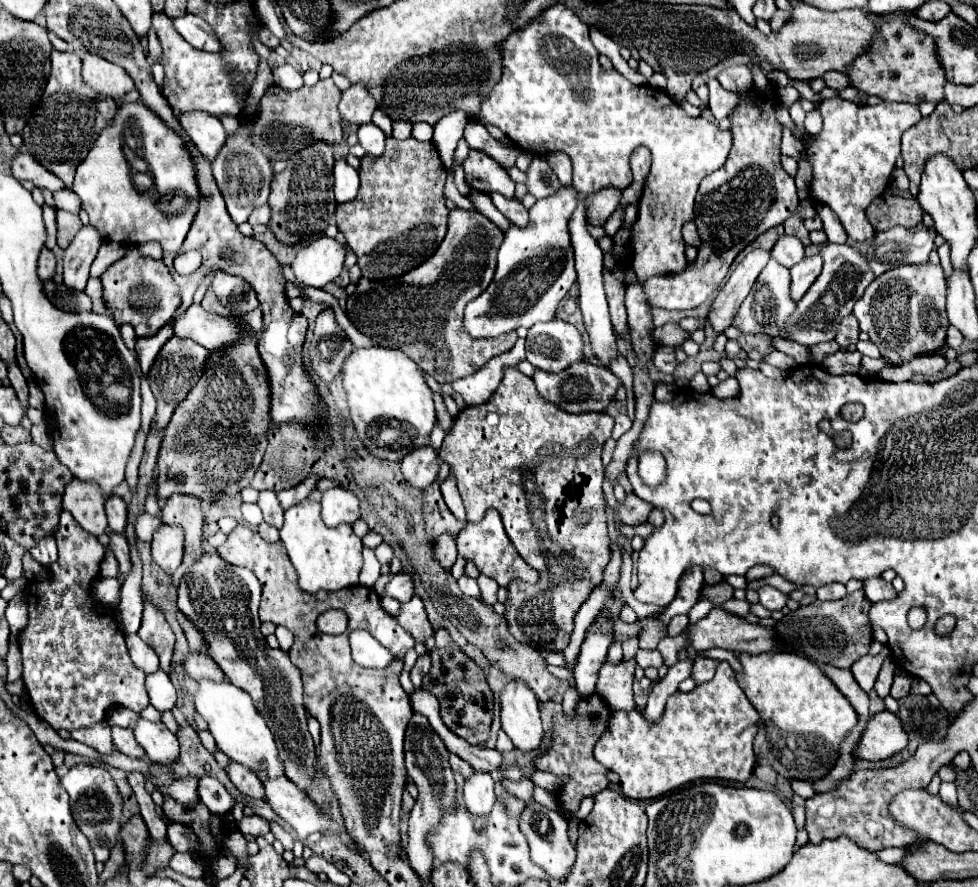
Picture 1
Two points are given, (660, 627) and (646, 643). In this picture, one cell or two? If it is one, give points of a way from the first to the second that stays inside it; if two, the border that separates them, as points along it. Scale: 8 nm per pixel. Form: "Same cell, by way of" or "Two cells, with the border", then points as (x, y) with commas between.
Same cell, by way of (651, 635)

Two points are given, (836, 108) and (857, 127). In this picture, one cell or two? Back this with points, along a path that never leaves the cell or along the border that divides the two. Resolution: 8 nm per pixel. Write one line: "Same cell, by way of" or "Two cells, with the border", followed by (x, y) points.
Same cell, by way of (846, 120)

